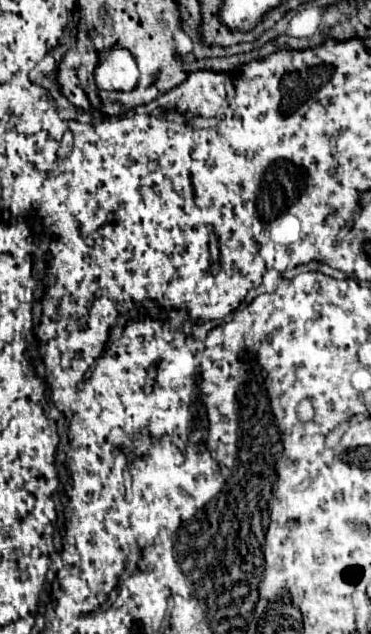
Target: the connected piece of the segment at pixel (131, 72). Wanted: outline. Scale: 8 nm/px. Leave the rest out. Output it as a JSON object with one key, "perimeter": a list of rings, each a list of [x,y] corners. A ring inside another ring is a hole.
{"perimeter":[[[113,49],[101,59],[95,71],[95,83],[107,91],[131,91],[137,85],[139,70],[134,57],[125,49]]]}

